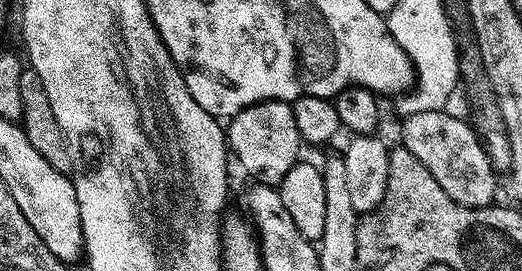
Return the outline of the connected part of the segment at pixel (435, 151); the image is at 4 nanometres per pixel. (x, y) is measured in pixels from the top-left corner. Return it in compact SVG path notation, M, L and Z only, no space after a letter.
M449 114L404 118L401 123L403 145L420 166L428 169L453 201L466 207L492 206L496 200L498 174L469 121Z

